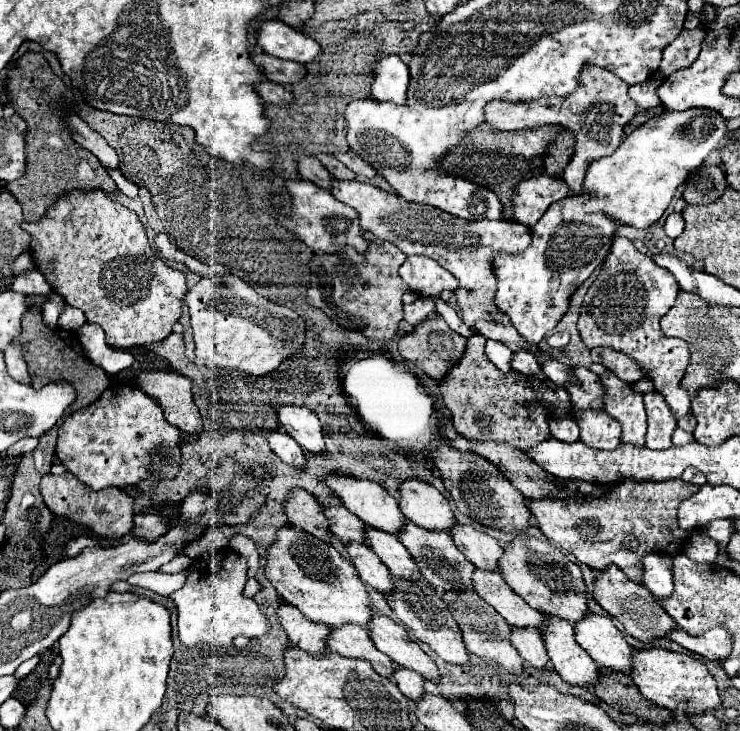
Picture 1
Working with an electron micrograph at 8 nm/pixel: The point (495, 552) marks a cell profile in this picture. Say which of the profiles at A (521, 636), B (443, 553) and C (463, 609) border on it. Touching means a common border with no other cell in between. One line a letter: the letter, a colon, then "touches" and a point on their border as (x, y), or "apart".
A: apart
B: touches (461, 551)
C: apart

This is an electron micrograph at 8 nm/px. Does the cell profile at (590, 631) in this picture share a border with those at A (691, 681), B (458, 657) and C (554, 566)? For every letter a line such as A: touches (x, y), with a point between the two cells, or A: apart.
A: touches (632, 661)
B: apart
C: touches (582, 619)

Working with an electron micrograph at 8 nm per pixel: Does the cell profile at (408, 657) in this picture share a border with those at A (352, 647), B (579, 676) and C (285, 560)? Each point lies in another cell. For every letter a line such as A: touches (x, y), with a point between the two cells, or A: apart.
A: touches (379, 649)
B: apart
C: touches (370, 621)

